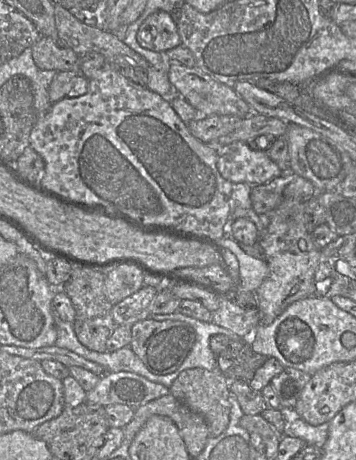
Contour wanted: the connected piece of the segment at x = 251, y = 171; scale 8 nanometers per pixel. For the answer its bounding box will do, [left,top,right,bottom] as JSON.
[216,142,283,185]

